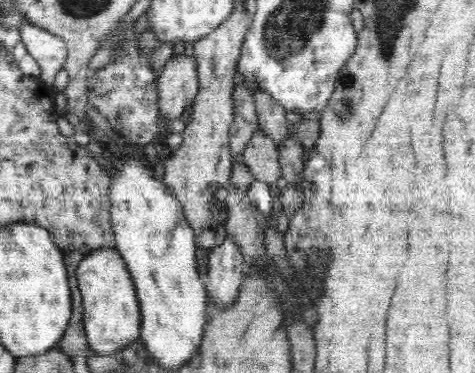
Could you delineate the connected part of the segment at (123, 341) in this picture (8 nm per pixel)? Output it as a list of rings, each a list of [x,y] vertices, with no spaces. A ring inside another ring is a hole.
[[[116,248],[90,251],[78,263],[76,281],[81,292],[84,334],[92,353],[118,355],[139,337],[141,308],[128,267]]]

